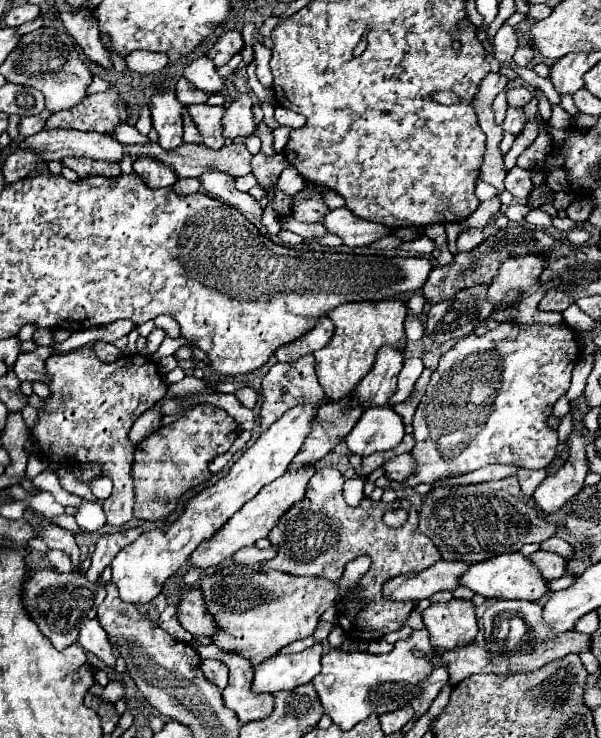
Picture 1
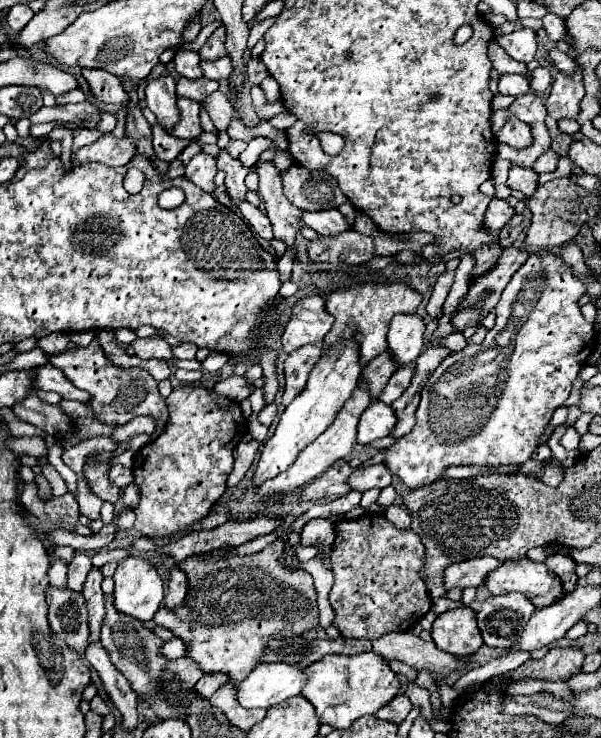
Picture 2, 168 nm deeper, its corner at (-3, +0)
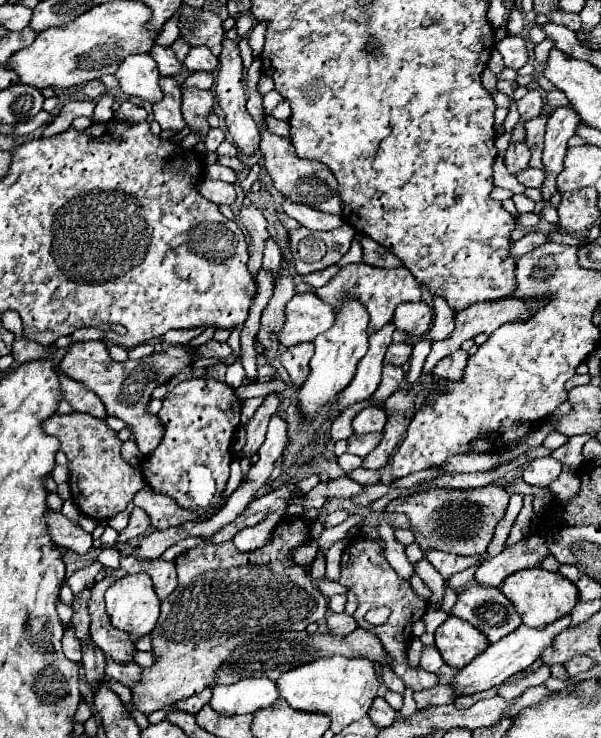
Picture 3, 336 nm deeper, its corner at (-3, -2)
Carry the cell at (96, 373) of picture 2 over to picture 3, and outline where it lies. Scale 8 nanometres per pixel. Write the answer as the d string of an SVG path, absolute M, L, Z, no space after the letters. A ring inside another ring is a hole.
M97 340L97 342L73 342L67 354L63 356L63 360L57 364L57 370L73 378L75 382L85 384L89 390L93 390L105 404L107 414L123 420L131 428L135 442L139 446L139 452L147 456L159 446L163 438L163 424L159 416L147 412L147 406L151 402L151 392L161 382L167 382L171 376L179 374L193 360L195 356L191 354L189 348L169 348L169 354L161 352L161 354L155 354L155 358L145 356L141 360L113 362L103 340Z

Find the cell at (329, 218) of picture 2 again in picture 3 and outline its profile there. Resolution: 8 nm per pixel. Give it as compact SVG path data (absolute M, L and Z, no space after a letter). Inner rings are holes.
M289 200L283 202L283 210L289 218L295 218L301 226L309 230L335 230L343 226L343 218L337 214L325 214L303 204L293 204Z

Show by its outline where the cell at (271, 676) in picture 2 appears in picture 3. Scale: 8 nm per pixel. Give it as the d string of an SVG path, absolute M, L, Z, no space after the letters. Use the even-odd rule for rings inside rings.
M243 678L235 684L213 686L211 708L223 716L249 714L273 706L281 698L277 682L271 678Z

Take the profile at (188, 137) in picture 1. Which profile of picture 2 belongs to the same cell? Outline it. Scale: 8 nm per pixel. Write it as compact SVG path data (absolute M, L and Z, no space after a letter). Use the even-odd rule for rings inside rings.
M199 152L187 166L185 166L185 178L195 182L201 190L205 188L205 192L213 194L215 192L215 172L217 172L217 166L215 166L215 160L205 154L205 152Z

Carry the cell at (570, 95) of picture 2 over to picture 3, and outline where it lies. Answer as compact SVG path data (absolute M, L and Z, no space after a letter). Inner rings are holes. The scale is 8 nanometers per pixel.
M561 106L555 112L551 112L547 122L547 134L545 134L545 148L543 148L543 164L547 168L545 176L545 188L543 198L551 198L555 192L555 178L563 170L563 158L567 152L567 140L575 134L577 124L581 122L579 114L571 106Z

